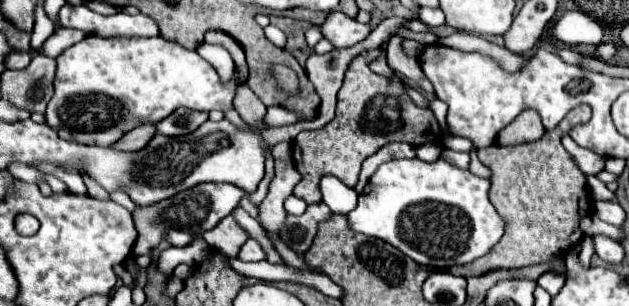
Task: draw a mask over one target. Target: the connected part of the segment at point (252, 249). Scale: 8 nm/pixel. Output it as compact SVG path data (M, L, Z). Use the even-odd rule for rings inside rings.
M247 239L245 245L239 249L237 257L241 261L261 261L261 259L265 259L265 253L263 253L263 249L259 247L259 243L255 239Z

